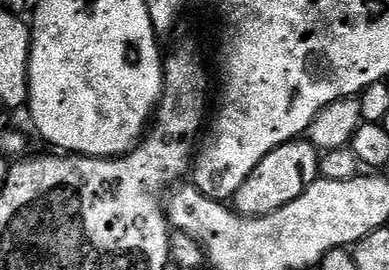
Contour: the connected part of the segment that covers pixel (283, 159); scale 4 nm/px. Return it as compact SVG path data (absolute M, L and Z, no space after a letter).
M297 138L289 144L278 146L258 162L256 169L238 186L234 197L235 211L242 216L265 216L282 206L286 202L294 202L298 194L302 194L320 176L320 157L316 147L308 143L307 139Z

